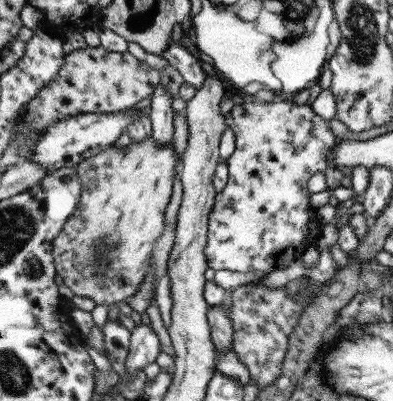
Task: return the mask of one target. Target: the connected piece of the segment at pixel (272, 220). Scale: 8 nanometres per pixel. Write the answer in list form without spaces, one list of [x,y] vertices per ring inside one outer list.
[[[275,99],[269,103],[236,105],[235,110],[226,115],[226,122],[235,132],[237,148],[227,160],[231,167],[229,184],[218,194],[210,217],[206,249],[209,267],[215,271],[262,272],[265,275],[275,270],[287,270],[311,246],[318,246],[317,238],[326,227],[318,210],[313,208],[309,182],[319,171],[327,172],[329,167],[335,166],[335,162],[329,162],[329,155],[335,145],[341,145],[342,138],[333,133],[329,120],[317,114],[312,104],[297,104],[291,100]]]

